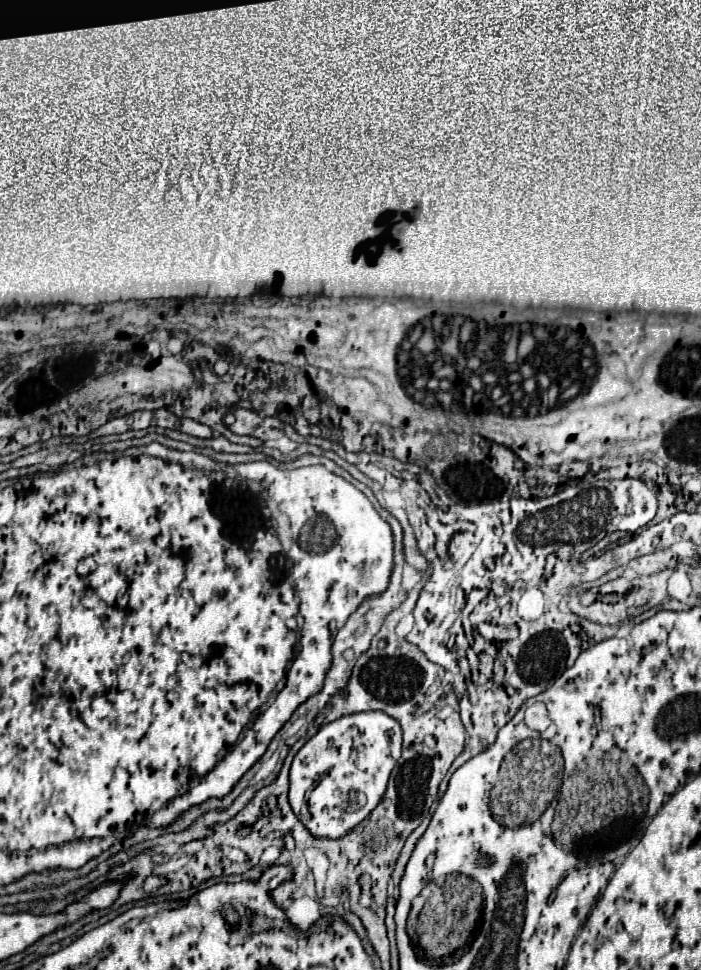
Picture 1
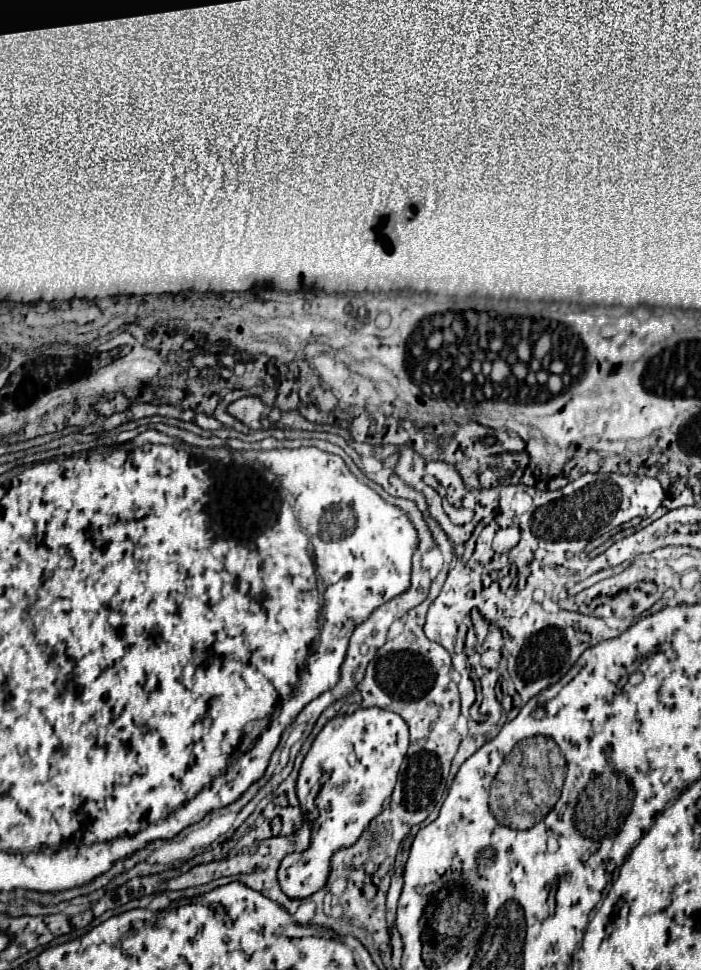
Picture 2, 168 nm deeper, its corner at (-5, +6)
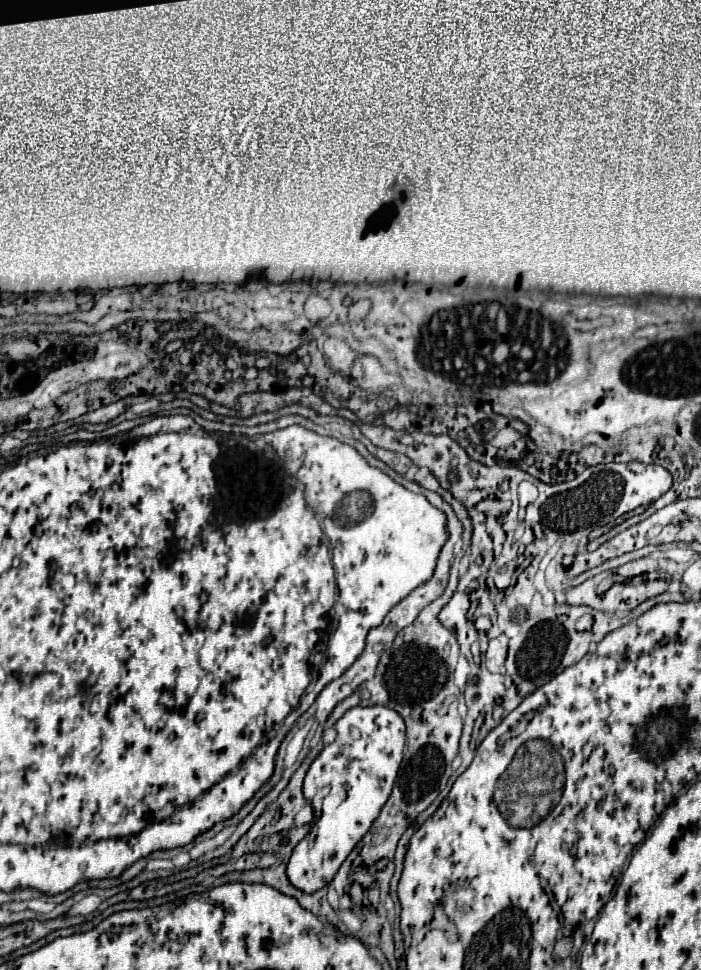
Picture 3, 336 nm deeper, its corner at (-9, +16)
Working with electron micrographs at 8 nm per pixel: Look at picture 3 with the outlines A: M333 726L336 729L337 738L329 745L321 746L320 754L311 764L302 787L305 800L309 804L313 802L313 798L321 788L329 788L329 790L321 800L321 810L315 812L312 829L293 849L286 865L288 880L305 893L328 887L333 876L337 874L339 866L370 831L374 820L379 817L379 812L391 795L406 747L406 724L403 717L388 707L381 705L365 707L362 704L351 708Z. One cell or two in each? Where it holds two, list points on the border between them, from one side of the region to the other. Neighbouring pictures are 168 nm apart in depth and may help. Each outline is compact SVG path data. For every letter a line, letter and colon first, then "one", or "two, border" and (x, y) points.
A: one

